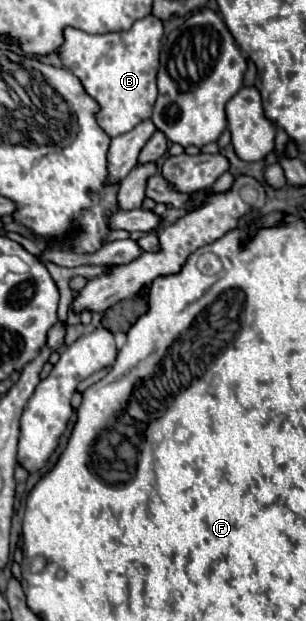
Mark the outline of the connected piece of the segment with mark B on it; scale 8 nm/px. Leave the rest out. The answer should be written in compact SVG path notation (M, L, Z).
M145 16L137 20L129 30L125 32L107 32L107 34L87 34L77 28L63 28L63 44L57 48L57 56L61 58L61 64L69 68L83 84L85 92L99 104L99 110L95 112L97 124L113 138L119 134L125 134L133 130L137 124L149 120L151 108L157 98L157 60L159 60L159 46L163 38L163 24L155 16Z

